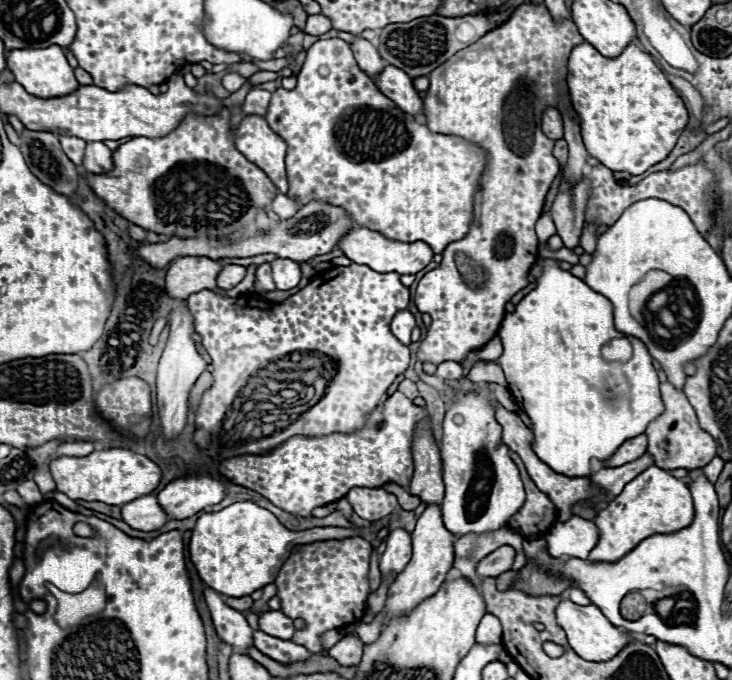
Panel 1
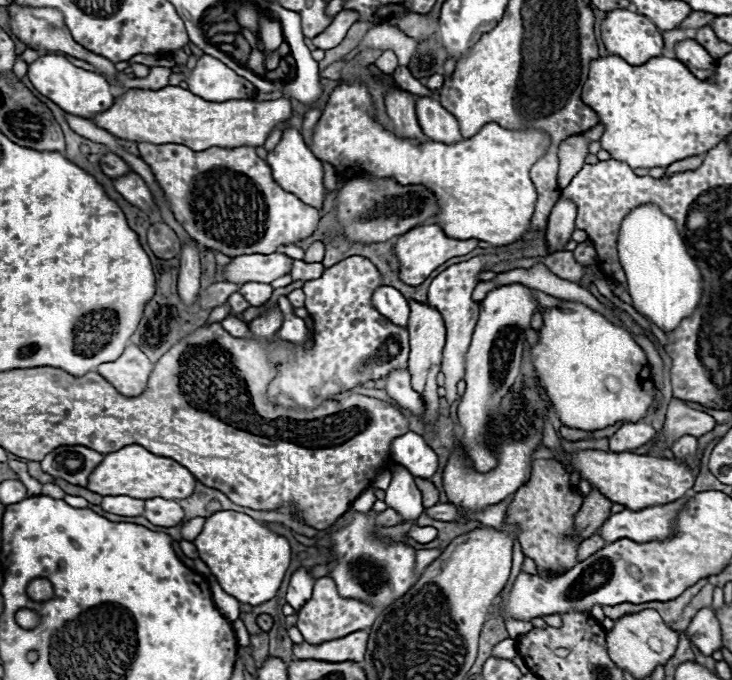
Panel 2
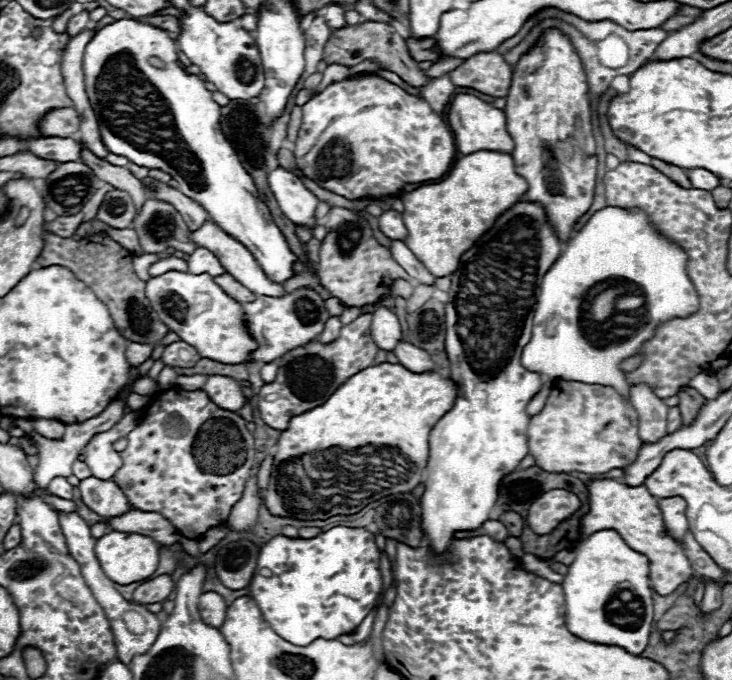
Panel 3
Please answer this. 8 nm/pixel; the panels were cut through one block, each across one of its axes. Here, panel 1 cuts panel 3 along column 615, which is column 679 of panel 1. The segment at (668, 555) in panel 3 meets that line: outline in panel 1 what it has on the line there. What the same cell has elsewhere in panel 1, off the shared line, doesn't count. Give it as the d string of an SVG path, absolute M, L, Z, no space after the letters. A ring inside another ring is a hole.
M656 466L646 468L634 480L630 480L622 494L616 496L604 510L594 518L598 528L598 544L590 552L590 562L616 562L626 556L638 542L654 534L672 534L692 524L694 508L688 486L674 478L670 472Z

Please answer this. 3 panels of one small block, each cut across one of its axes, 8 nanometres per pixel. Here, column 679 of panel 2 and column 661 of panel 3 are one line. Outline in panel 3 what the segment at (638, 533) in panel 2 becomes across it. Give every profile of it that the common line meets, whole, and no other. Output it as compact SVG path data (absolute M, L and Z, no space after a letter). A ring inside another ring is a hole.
M678 496L676 498L660 498L658 506L662 508L662 518L664 518L668 536L674 536L674 540L678 540L682 544L682 538L688 530L688 520L684 516L686 502Z

